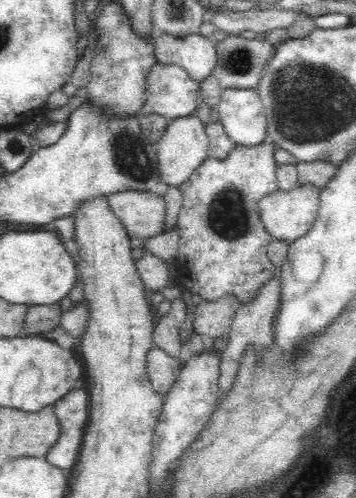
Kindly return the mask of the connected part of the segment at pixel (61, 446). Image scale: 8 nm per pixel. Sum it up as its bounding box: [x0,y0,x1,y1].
[44,387,89,472]

